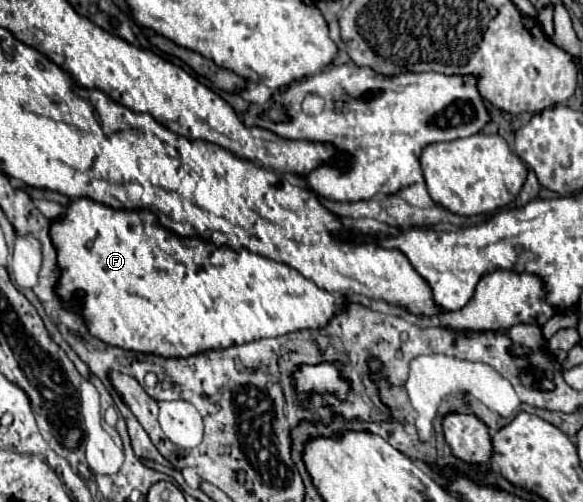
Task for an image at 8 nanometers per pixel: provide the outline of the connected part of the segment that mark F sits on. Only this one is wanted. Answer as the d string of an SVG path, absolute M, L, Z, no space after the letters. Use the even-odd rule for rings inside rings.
M79 198L75 202L69 204L65 218L63 220L55 220L53 228L51 228L51 240L53 246L57 248L57 264L61 268L61 278L57 284L57 294L63 300L71 300L71 294L75 290L85 290L85 300L81 306L81 314L83 320L89 328L89 332L97 338L101 338L103 342L111 344L111 346L119 346L123 350L135 350L135 352L145 352L145 354L159 354L165 358L185 358L185 356L193 356L197 352L205 352L209 348L227 348L229 344L243 344L243 342L253 342L259 338L269 338L269 336L283 336L289 332L299 332L299 330L317 330L323 328L331 322L333 316L343 312L343 302L335 302L335 294L319 288L317 284L313 284L311 280L307 280L301 272L297 272L295 268L269 260L269 258L261 258L257 254L251 252L235 252L231 248L219 248L215 246L211 240L203 240L203 238L189 238L189 236L179 236L167 228L163 228L157 220L157 216L149 210L145 212L127 212L127 210L115 210L103 204L97 204L89 198Z

